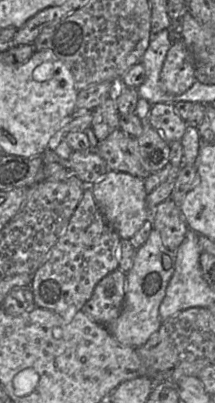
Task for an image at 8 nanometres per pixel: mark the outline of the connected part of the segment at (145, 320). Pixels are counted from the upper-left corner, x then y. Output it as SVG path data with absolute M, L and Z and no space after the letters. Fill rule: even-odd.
M152 229L147 241L136 249L133 266L126 273L125 299L120 315L106 326L114 338L127 346L138 348L146 343L160 325L159 307L174 273L175 251L165 247L161 235Z

